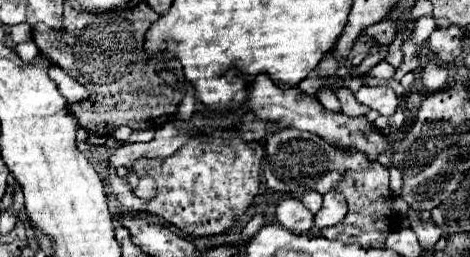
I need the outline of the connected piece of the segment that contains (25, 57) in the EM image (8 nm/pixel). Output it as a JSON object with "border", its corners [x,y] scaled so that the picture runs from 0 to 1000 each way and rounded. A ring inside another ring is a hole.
{"border":[[[68,152],[55,160],[55,167],[34,175],[34,198],[38,198],[38,214],[43,214],[43,230],[51,245],[64,245],[64,237],[72,237],[81,222],[81,183],[77,183],[77,167]]]}

